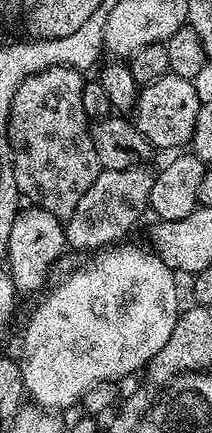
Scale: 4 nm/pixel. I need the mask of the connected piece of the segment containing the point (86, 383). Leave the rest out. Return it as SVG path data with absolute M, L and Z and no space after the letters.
M115 244L109 248L103 249L101 252L95 253L94 258L87 266L82 266L78 271L67 273L66 278L38 307L34 310L34 315L26 322L26 331L22 334L22 358L20 357L20 365L22 367L22 388L28 395L29 401L35 406L42 407L43 410L51 412L61 411L62 394L66 398L71 398L74 404L81 403L82 397L93 386L98 383L110 382L117 383L117 378L126 378L129 374L141 371L152 360L152 356L156 356L156 352L160 352L160 348L164 348L164 344L168 344L168 336L172 336L172 328L176 328L176 320L180 313L180 305L178 306L178 282L175 271L168 268L168 264L164 264L164 260L160 260L153 249L145 248L141 250L138 246L126 246L127 244Z

